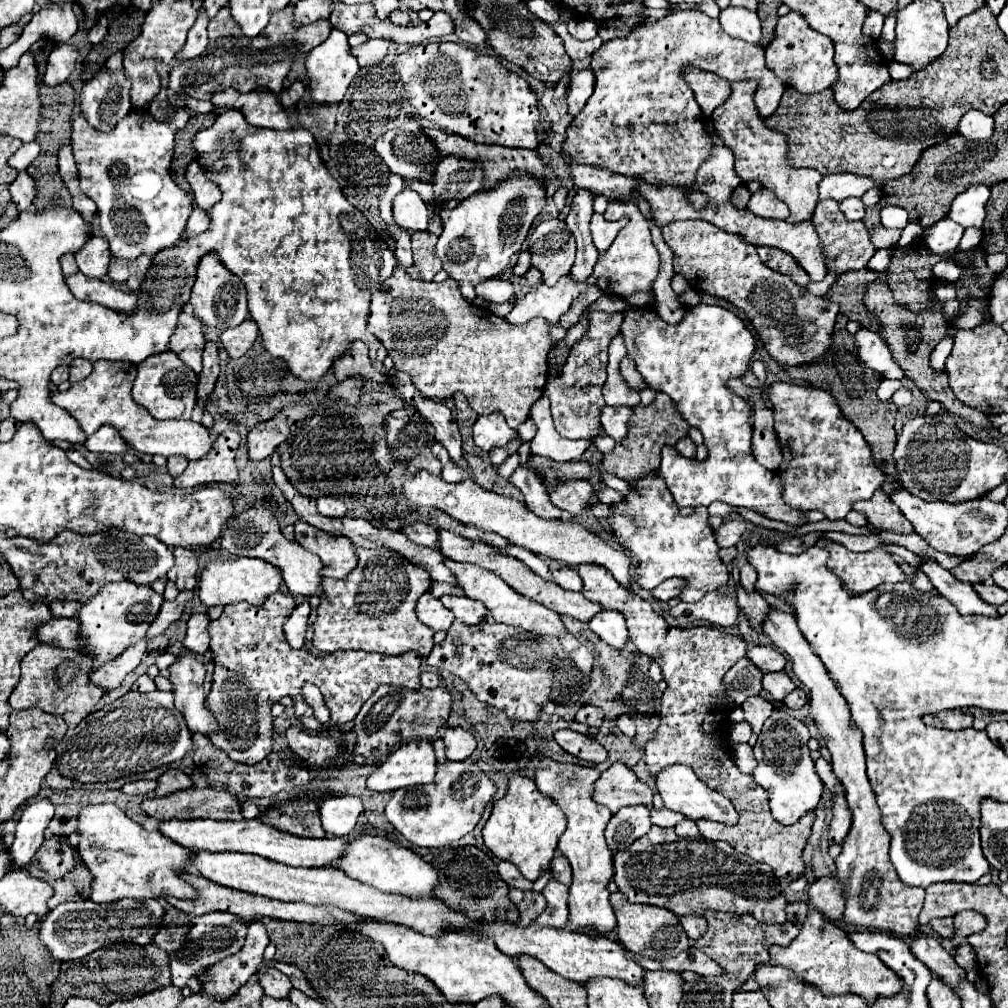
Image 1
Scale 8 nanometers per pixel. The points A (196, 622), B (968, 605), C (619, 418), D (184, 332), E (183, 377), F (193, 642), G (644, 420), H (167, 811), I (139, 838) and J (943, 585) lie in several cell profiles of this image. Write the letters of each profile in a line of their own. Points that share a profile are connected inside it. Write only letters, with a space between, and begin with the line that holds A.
A F
B J
C
D
E
G
H
I

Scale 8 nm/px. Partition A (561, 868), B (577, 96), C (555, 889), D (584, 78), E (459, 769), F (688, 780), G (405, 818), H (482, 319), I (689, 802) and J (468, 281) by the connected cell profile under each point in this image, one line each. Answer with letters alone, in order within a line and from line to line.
A
B D
C
E G
F I
H
J

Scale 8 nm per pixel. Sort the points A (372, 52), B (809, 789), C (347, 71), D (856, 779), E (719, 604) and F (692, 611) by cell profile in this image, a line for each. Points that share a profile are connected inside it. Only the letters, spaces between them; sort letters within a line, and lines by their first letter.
A
B
C
D
E F

